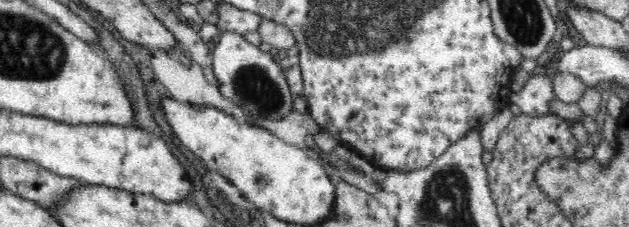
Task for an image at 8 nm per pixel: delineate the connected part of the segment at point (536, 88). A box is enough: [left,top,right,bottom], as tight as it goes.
[514,70,556,117]

